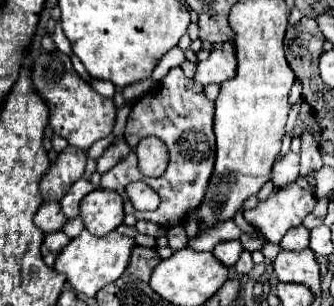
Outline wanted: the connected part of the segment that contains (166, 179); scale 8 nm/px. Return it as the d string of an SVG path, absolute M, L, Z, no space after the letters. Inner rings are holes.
M181 67L169 69L169 73L159 81L157 89L143 95L133 105L133 111L127 121L127 129L125 129L125 141L129 143L131 153L117 167L101 175L101 187L117 191L125 201L125 213L131 213L137 219L145 219L145 221L163 225L167 229L179 225L183 217L187 215L187 211L195 209L197 203L201 203L205 195L205 187L209 185L209 175L213 173L213 159L215 159L213 115L215 115L215 103L205 97L203 85L187 79ZM149 135L163 139L169 147L169 167L157 179L145 177L137 167L135 147L143 137L149 137ZM133 181L145 181L149 187L153 187L159 193L161 205L157 207L157 211L137 211L131 205L125 193L125 187Z

